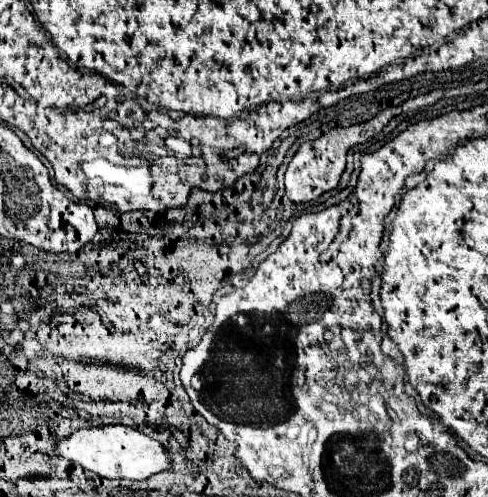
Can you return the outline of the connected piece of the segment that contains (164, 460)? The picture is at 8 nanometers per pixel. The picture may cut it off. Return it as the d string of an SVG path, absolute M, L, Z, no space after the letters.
M103 425L103 427L89 427L77 429L69 437L57 439L55 453L63 459L75 461L83 469L89 469L105 479L135 479L143 481L155 473L169 469L169 455L155 439L139 433L137 429L125 425Z

